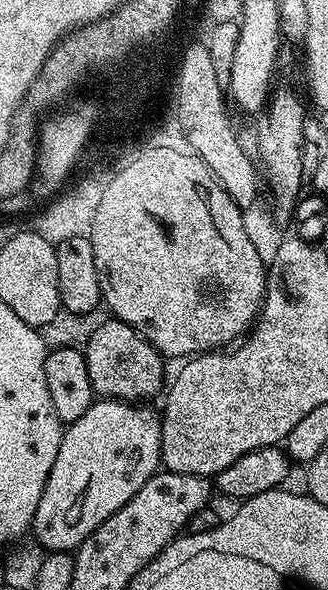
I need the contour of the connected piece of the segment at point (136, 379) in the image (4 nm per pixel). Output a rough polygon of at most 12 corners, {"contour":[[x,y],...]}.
{"contour":[[107,319],[82,352],[97,398],[148,403],[165,358]]}

